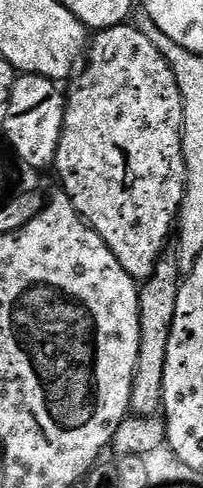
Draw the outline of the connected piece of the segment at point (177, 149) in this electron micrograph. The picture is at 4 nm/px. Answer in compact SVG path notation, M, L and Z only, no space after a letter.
M133 23L101 29L95 36L89 41L84 67L73 81L74 89L69 89L66 98L64 130L52 168L62 179L61 191L82 219L104 238L108 250L116 254L116 262L128 270L133 280L144 282L167 251L166 239L171 239L175 231L178 210L186 197L182 95L164 54Z

